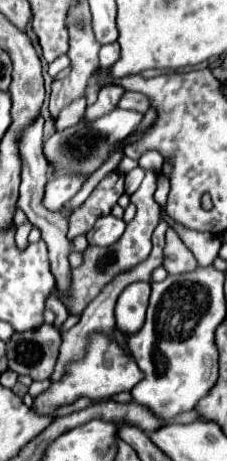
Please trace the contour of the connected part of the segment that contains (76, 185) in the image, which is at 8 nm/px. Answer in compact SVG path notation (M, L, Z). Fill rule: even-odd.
M65 174L49 180L49 186L45 186L45 206L51 210L61 210L63 204L83 188L87 178L87 174Z

